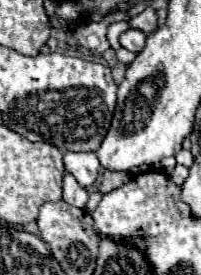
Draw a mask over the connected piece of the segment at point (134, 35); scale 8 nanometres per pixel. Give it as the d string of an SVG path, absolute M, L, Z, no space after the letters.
M127 29L127 31L121 33L121 37L119 37L121 45L123 45L127 51L133 51L133 53L143 51L145 39L147 39L147 35L145 35L143 31L139 31L139 29Z

